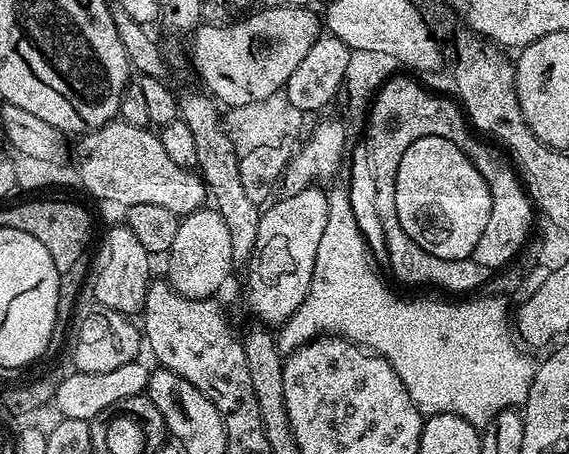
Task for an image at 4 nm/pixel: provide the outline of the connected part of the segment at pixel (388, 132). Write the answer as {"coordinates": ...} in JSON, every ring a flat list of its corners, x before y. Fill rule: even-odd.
{"coordinates":[[401,75,389,77,372,97,371,107,368,109,369,137,365,140,369,147,369,168,373,171,373,208,377,211,377,224,385,239,390,270,405,284,428,286,432,280,441,280,441,268,435,268,435,256,427,254,423,246,407,238,407,234,399,226,399,214,395,214,395,178,399,170,399,158,403,158,403,150,407,150,411,142,431,135,455,142,455,146,459,146,463,154,467,154,475,170,483,174,483,182,487,182,487,190,491,190,491,218,487,218,487,226,471,258,479,262,479,266,487,266,491,270,504,268,506,264,516,260,518,252,530,239,529,231,533,228,533,216,535,217,535,205,529,199,529,193,521,183,517,169,500,147,471,130,464,111,452,99,449,101,445,96,436,96,423,85,416,84,411,77]]}

